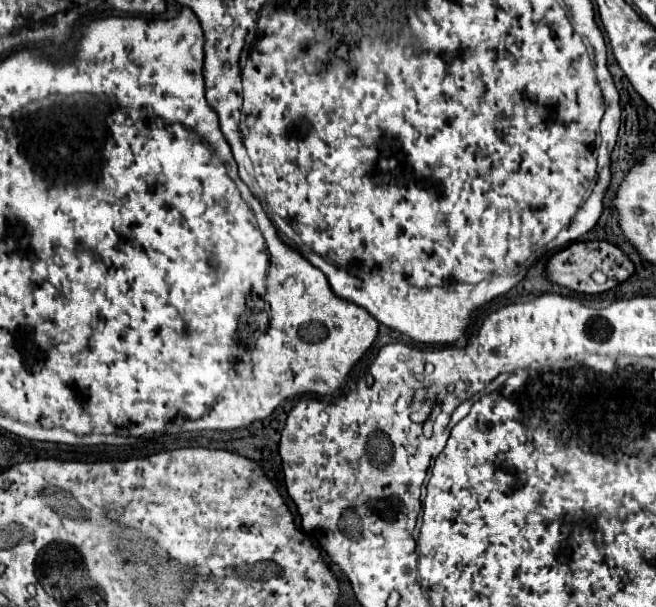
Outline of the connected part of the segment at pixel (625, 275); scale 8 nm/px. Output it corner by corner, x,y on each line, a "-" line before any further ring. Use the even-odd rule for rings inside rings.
577,241
577,243
571,243
569,247
561,249
559,253
555,253
547,261
545,273
547,273
547,279
551,283
567,287
569,291
575,291
575,293
603,293
603,291
613,289
615,285
623,283
625,279
629,279
633,275
633,263
627,259
627,255
619,247
615,247
607,241
-
595,271
603,271
607,275
607,281
603,285
593,281
591,275

